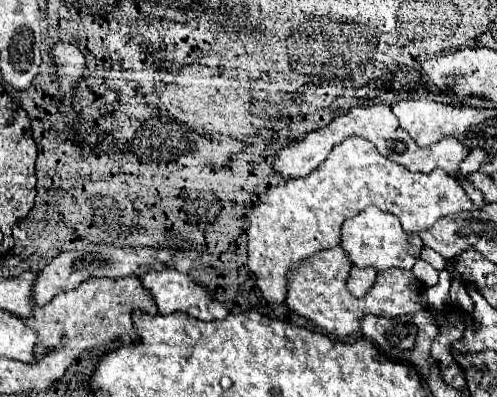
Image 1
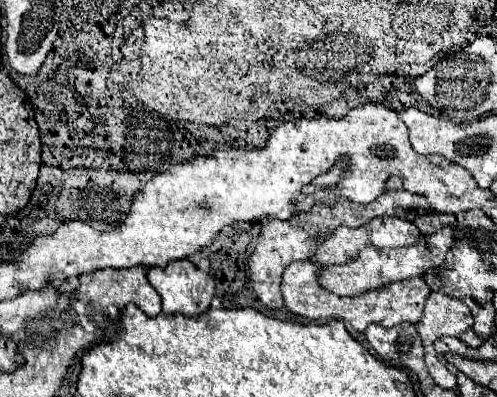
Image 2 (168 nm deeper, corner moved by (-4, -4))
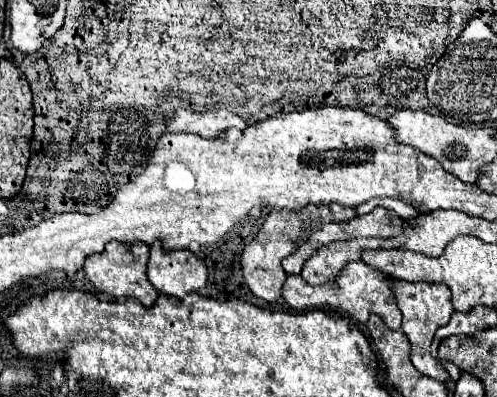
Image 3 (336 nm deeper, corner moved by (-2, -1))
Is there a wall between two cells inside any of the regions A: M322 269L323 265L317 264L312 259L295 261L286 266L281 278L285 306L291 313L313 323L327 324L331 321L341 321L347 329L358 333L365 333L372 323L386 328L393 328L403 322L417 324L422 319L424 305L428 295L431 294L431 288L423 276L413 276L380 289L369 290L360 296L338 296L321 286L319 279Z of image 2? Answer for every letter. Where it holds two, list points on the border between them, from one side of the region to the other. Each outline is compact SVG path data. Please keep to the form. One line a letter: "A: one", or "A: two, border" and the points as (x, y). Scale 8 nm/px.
A: one

